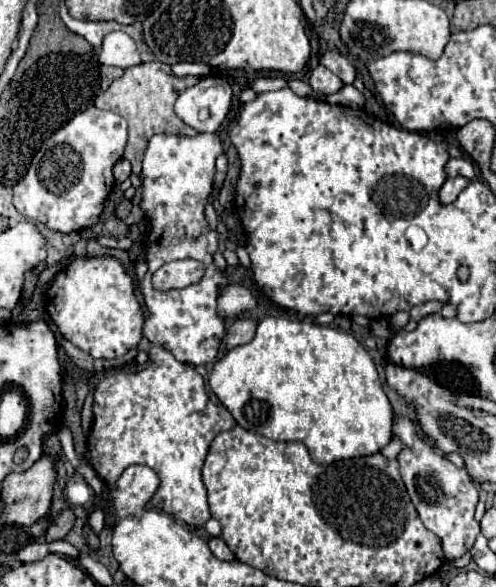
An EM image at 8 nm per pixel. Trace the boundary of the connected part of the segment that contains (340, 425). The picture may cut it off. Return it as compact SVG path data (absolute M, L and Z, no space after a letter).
M267 316L257 324L257 334L249 344L235 346L213 364L209 388L241 428L279 442L299 440L317 464L377 454L391 440L393 410L381 388L375 364L367 350L339 328Z

